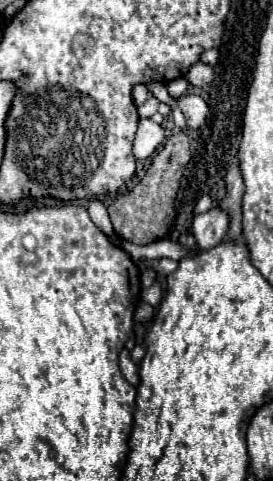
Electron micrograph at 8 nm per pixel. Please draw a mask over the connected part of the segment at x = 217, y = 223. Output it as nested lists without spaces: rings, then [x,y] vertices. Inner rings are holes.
[[[211,207],[205,213],[199,213],[193,217],[193,235],[197,239],[197,249],[205,251],[219,241],[225,239],[229,229],[229,213],[221,207]]]

